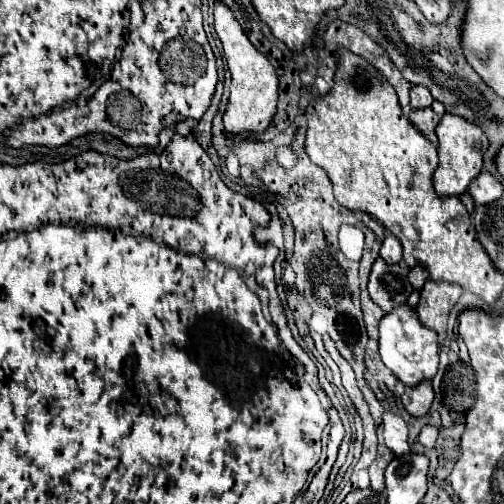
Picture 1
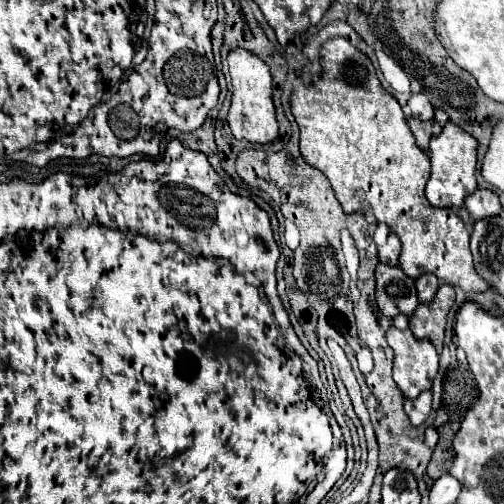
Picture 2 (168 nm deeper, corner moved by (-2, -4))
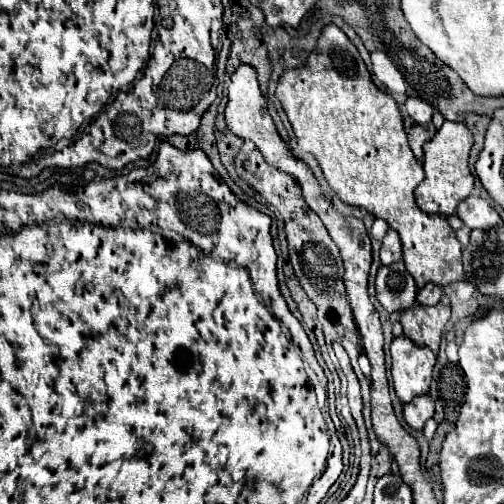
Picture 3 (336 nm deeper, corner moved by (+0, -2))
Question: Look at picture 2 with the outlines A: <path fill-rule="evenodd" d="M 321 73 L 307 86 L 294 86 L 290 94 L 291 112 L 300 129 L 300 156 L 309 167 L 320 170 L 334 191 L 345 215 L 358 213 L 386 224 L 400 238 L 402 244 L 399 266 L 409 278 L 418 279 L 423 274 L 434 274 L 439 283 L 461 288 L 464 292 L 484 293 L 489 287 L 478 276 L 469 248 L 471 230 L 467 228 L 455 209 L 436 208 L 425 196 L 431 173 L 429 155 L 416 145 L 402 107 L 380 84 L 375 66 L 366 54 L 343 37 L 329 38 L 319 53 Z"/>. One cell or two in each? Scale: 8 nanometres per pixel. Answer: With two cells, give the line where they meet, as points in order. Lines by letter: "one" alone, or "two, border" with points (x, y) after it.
A: one

